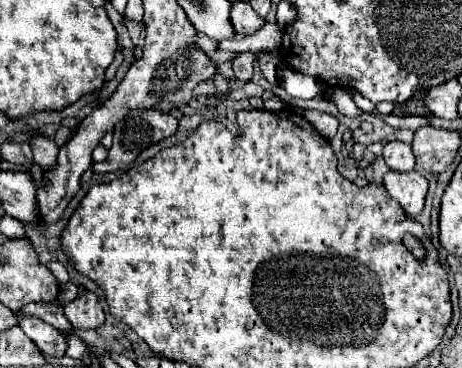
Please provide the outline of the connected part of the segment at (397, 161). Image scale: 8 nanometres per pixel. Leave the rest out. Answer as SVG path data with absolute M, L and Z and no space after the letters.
M387 142L383 148L383 158L391 170L413 170L415 156L409 144L403 142Z

